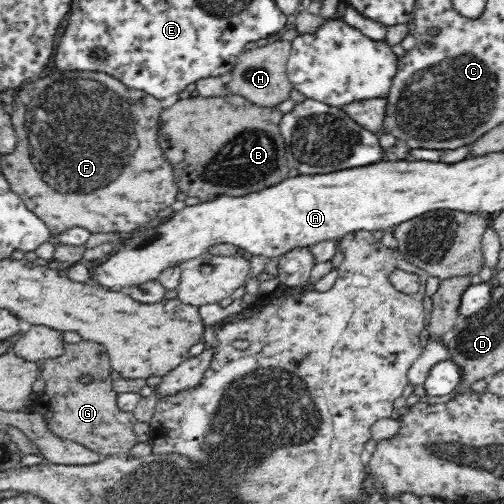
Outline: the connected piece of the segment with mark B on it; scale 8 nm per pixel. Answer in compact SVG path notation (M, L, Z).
M223 93L213 97L198 95L178 99L175 104L163 109L159 120L158 142L164 157L173 166L176 185L187 196L196 196L200 202L217 196L244 196L258 192L288 178L285 144L279 124L283 113L276 106L258 106L242 95Z

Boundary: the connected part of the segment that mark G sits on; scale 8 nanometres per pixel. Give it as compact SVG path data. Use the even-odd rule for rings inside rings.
M82 339L76 344L65 343L63 353L60 356L48 359L42 363L40 378L46 386L32 402L31 410L40 412L52 435L68 441L76 442L103 458L112 455L127 455L139 443L134 434L134 425L137 423L134 414L130 411L120 410L116 404L118 394L112 390L112 365L105 346L94 341ZM81 375L90 375L90 383L80 382Z

